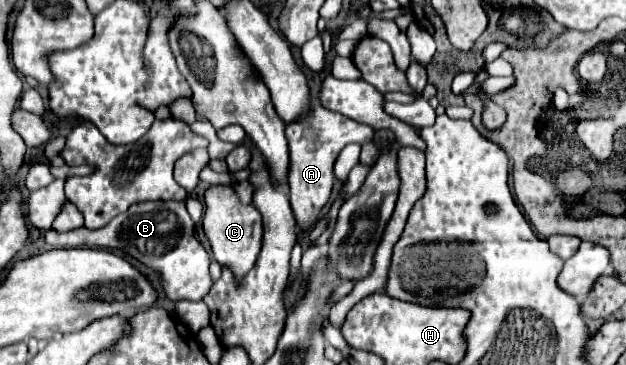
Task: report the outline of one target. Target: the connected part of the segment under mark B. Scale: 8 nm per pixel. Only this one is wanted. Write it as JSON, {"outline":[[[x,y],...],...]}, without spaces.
{"outline":[[[184,201],[140,203],[136,207],[130,207],[126,213],[120,213],[116,219],[112,219],[112,223],[92,231],[86,227],[68,233],[58,233],[52,229],[46,233],[46,243],[54,249],[100,247],[100,249],[114,249],[126,253],[160,273],[162,289],[172,301],[178,299],[202,301],[212,287],[212,277],[208,273],[210,255],[194,239],[194,221],[186,211]]]}

